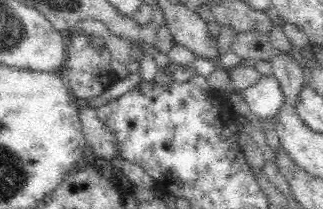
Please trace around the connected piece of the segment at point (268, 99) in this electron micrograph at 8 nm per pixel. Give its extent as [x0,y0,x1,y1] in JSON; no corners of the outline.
[242,74,285,119]

